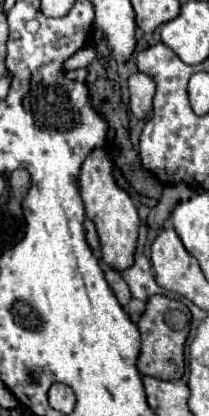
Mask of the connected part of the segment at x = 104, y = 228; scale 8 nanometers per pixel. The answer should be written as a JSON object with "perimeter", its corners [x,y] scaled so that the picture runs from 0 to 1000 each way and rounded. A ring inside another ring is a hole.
{"perimeter":[[[493,358],[445,363],[407,382],[388,401],[388,421],[378,421],[378,454],[388,454],[407,512],[464,546],[493,627],[560,651],[598,651],[598,642],[636,632],[636,613],[656,594],[656,555],[665,555],[675,531],[665,531],[665,517],[627,474],[589,454],[560,450],[531,421],[531,387]]]}

